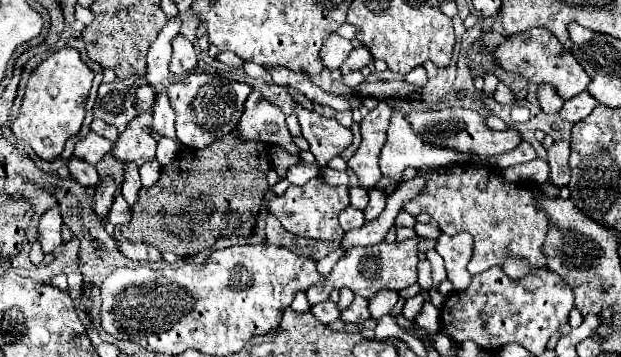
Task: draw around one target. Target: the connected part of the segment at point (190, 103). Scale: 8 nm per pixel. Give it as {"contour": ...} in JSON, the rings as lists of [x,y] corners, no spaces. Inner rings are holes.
{"contour":[[[191,74],[189,78],[183,78],[179,82],[173,82],[167,88],[171,108],[175,110],[175,128],[179,140],[187,148],[203,148],[209,146],[211,142],[219,140],[221,136],[229,134],[241,114],[243,114],[243,104],[251,92],[251,86],[227,80],[215,74]]]}

